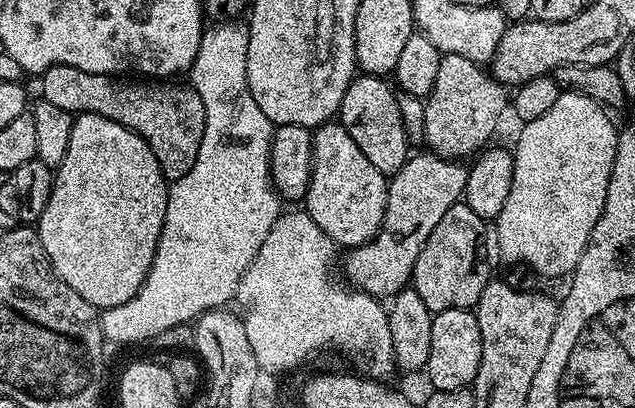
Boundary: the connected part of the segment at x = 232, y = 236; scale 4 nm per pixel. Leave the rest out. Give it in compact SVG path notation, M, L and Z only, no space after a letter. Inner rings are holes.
M218 20L213 25L211 30L210 27L203 29L200 52L196 52L196 60L188 71L189 85L193 86L200 100L204 100L204 137L197 160L188 175L171 183L167 189L169 198L164 228L146 283L123 306L101 311L102 336L107 343L130 346L133 342L146 342L181 322L191 323L199 315L232 302L238 293L240 278L282 213L281 197L270 178L271 140L276 128L268 116L256 108L256 100L252 100L248 88L249 25L242 20Z

